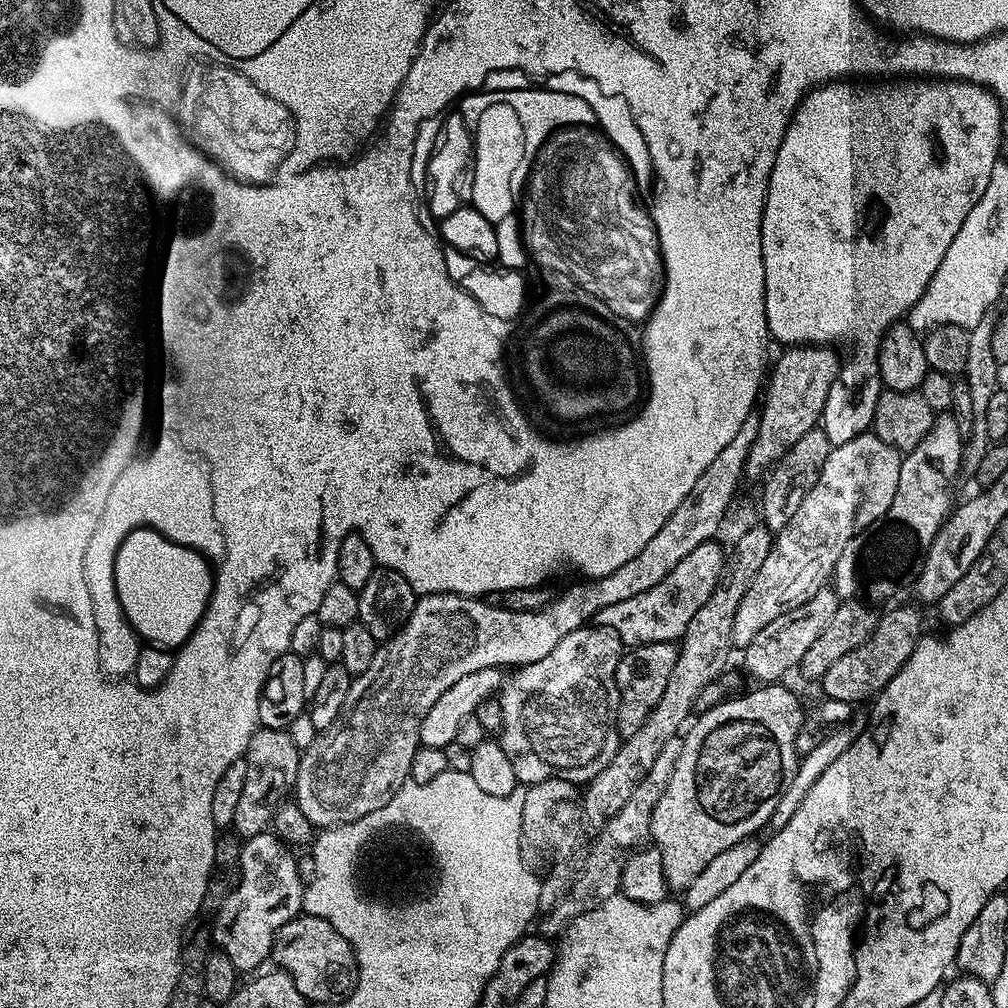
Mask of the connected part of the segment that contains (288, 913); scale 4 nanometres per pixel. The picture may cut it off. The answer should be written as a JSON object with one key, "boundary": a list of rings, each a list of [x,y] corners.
{"boundary":[[[272,830],[258,833],[241,843],[240,880],[214,916],[219,951],[234,962],[237,973],[255,973],[259,969],[256,967],[271,957],[272,945],[280,931],[301,915],[306,884],[300,881],[300,868],[292,852],[295,851]]]}

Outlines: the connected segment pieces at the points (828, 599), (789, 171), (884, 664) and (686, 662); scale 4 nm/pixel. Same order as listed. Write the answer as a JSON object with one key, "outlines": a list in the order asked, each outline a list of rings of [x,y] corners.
{"outlines":[[[[825,586],[818,590],[818,594],[794,606],[786,614],[778,614],[778,618],[774,618],[770,626],[758,630],[758,634],[754,634],[754,642],[750,642],[747,648],[743,649],[745,670],[756,682],[776,682],[784,678],[791,668],[793,671],[799,665],[802,654],[810,650],[810,646],[817,640],[818,634],[822,634],[823,628],[828,625],[834,610],[838,610],[841,602],[835,587]]],[[[912,78],[907,82],[853,82],[851,79],[847,79],[833,80],[831,84],[821,84],[805,94],[804,99],[801,100],[799,106],[796,107],[796,112],[792,115],[792,120],[788,124],[786,134],[782,138],[782,146],[778,146],[778,158],[774,158],[774,170],[770,174],[768,193],[764,198],[764,213],[762,214],[762,262],[764,263],[764,305],[766,306],[766,318],[762,321],[762,324],[766,329],[767,335],[771,337],[775,343],[777,340],[780,346],[841,346],[840,344],[848,344],[848,360],[846,356],[846,359],[841,363],[840,373],[834,382],[832,393],[826,398],[826,406],[824,407],[824,415],[822,417],[822,427],[826,438],[829,439],[832,446],[850,442],[850,438],[863,436],[871,429],[874,410],[878,406],[878,398],[882,391],[879,374],[879,346],[883,340],[883,336],[889,327],[897,322],[903,321],[905,317],[907,317],[908,312],[918,302],[918,298],[922,298],[922,294],[926,290],[930,278],[934,278],[934,270],[938,270],[938,266],[942,266],[942,258],[946,258],[946,250],[950,250],[950,242],[954,242],[954,234],[958,234],[958,230],[962,230],[962,222],[966,222],[966,214],[970,214],[970,210],[974,210],[978,198],[982,198],[982,194],[986,194],[986,186],[990,186],[990,174],[994,171],[994,166],[1001,159],[1001,101],[997,100],[996,97],[984,87],[983,83],[976,82],[976,84],[971,84],[968,80],[944,79],[945,78]]],[[[892,608],[888,613],[881,615],[876,622],[874,634],[858,650],[850,650],[850,654],[842,654],[830,670],[820,677],[819,687],[824,687],[823,695],[830,700],[846,702],[847,704],[859,705],[859,700],[871,701],[879,693],[881,688],[885,688],[902,670],[906,658],[914,652],[914,646],[920,640],[922,629],[920,629],[920,616],[912,608]]],[[[757,526],[746,529],[737,538],[732,552],[730,548],[730,563],[727,565],[722,583],[716,587],[714,594],[710,594],[710,598],[706,598],[706,606],[702,606],[702,610],[698,610],[698,614],[690,618],[690,626],[686,626],[684,635],[678,641],[680,649],[678,662],[674,662],[674,672],[670,674],[670,682],[663,691],[662,698],[650,710],[642,726],[638,726],[638,730],[634,730],[634,734],[627,736],[621,743],[610,766],[606,766],[602,774],[588,781],[583,789],[584,824],[587,827],[592,827],[592,830],[603,828],[607,820],[614,818],[614,814],[618,814],[618,810],[626,806],[626,798],[634,794],[634,786],[638,786],[646,770],[654,766],[654,758],[658,758],[662,746],[666,746],[670,738],[677,736],[693,715],[696,699],[700,697],[702,690],[707,684],[713,684],[721,679],[720,671],[727,666],[728,655],[734,652],[732,642],[734,614],[738,614],[738,606],[750,582],[756,577],[758,570],[762,570],[762,562],[766,562],[766,554],[770,554],[773,539],[772,532],[763,526]]]]}

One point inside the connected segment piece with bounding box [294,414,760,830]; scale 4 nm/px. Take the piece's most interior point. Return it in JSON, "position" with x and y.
{"position":[355,766]}

